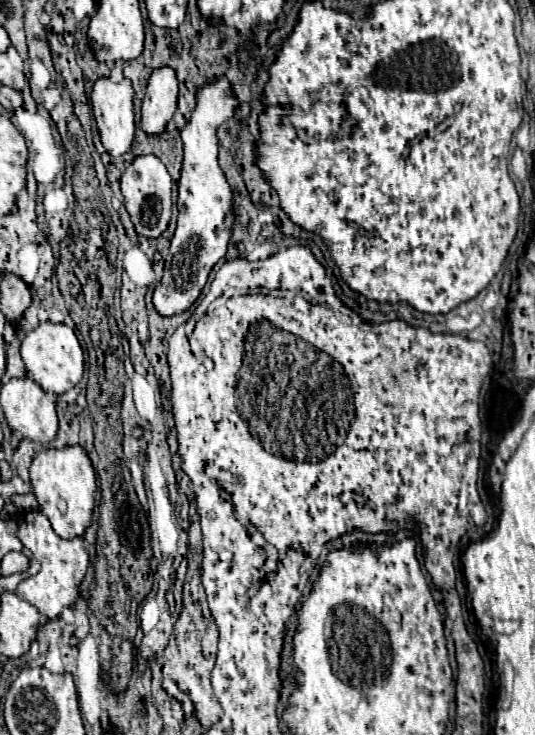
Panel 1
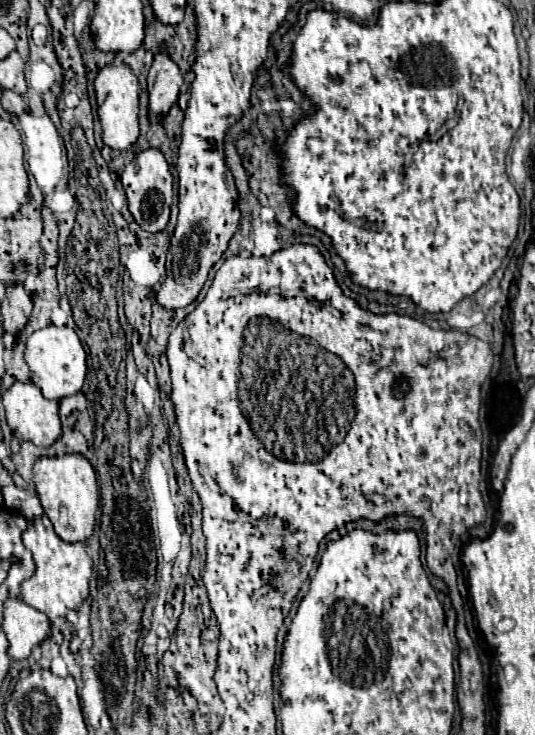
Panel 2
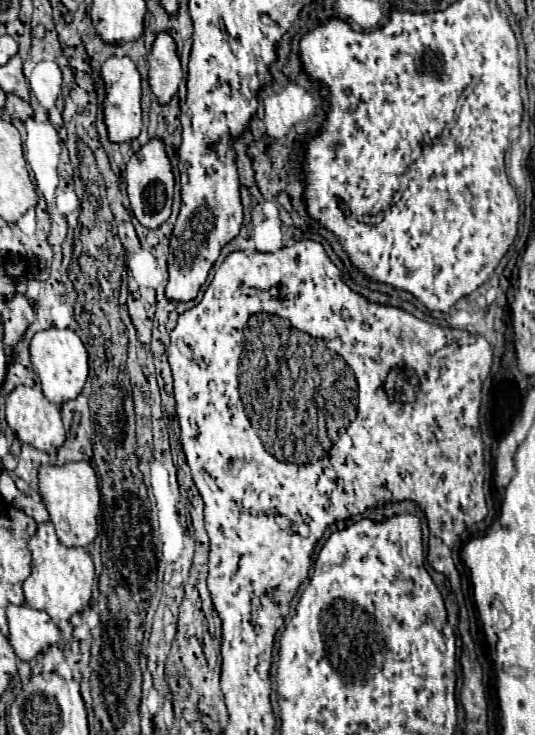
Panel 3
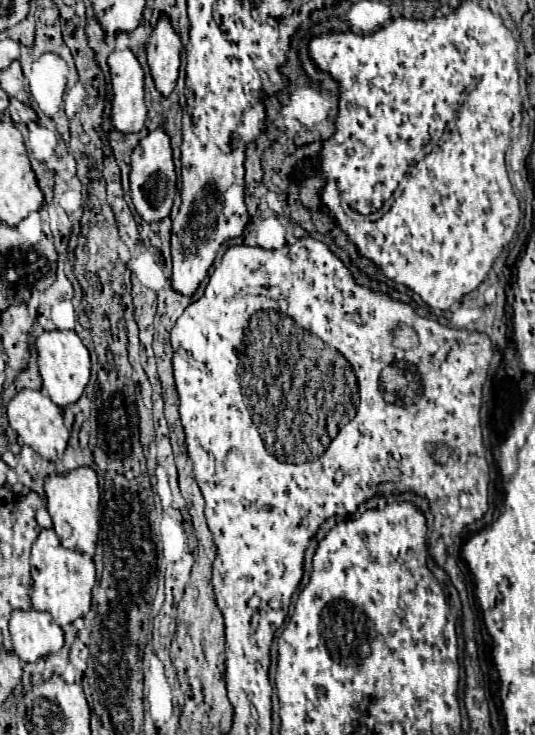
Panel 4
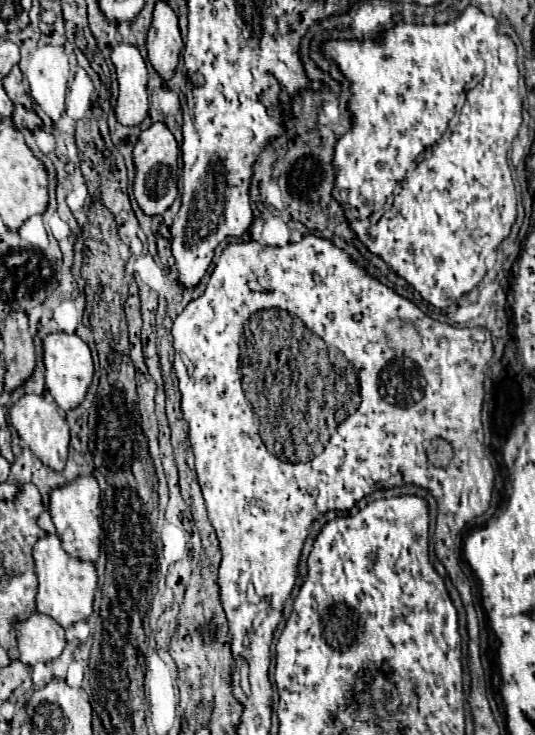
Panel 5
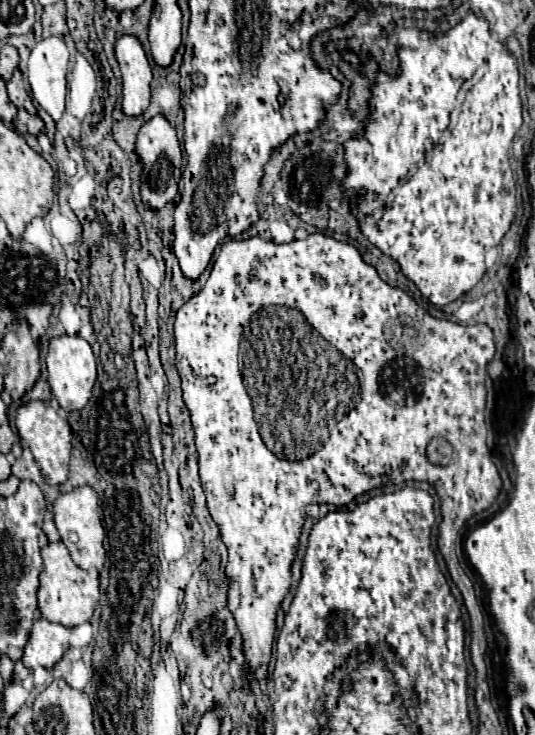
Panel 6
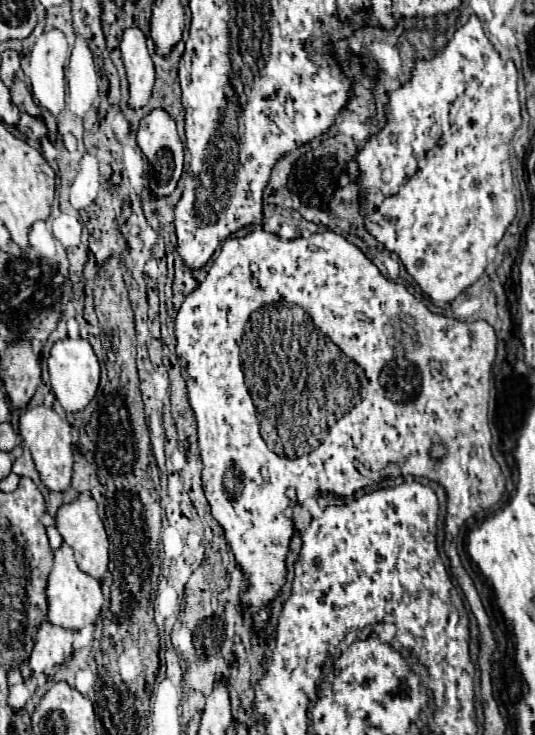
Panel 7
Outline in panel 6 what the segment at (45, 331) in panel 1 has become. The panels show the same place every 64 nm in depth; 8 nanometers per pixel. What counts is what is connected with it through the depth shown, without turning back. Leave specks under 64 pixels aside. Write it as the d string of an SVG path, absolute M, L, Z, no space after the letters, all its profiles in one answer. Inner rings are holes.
M68 334L52 338L46 356L46 366L48 366L48 382L52 386L52 394L58 400L60 408L66 412L82 410L88 404L92 388L96 384L96 358L90 344L80 336L68 336Z

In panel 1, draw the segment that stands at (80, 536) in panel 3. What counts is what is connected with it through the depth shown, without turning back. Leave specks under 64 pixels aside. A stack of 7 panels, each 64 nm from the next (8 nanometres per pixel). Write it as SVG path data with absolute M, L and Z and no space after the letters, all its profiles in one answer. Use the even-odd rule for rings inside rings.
M68 446L62 450L44 450L36 454L30 466L30 480L34 496L60 538L84 536L90 526L96 504L96 472L88 454L80 446Z

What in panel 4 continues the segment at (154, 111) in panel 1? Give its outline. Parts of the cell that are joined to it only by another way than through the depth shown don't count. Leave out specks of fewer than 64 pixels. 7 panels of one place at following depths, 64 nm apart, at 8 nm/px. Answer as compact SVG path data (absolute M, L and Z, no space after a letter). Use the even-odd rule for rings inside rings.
M160 14L158 24L150 34L146 52L148 52L148 66L158 92L162 96L168 96L176 86L182 42L166 14Z

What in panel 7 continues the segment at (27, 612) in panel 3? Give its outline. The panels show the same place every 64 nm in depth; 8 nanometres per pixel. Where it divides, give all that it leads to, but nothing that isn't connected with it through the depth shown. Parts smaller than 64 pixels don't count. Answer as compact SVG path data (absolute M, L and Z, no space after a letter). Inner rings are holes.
M42 622L28 664L34 672L42 672L50 678L56 666L62 666L72 658L72 652L72 632L50 622Z

